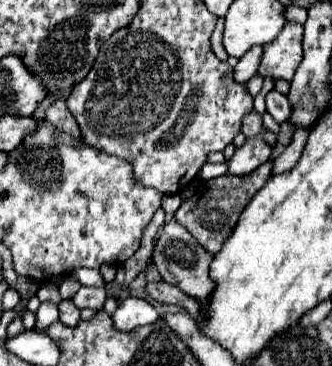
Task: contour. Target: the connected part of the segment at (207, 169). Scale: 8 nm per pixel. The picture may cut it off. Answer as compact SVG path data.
M222 163L222 165L204 165L199 172L200 179L204 179L204 181L210 181L210 179L216 179L216 177L220 177L220 175L224 175L226 173L226 163Z

